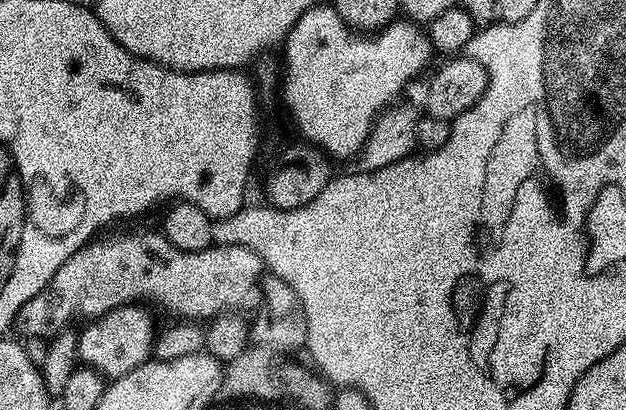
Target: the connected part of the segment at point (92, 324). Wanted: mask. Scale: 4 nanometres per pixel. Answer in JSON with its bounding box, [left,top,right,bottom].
[77,303,156,381]

